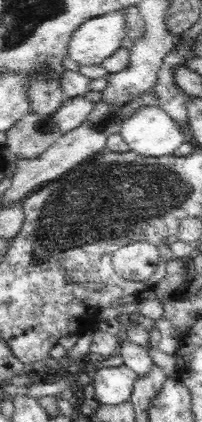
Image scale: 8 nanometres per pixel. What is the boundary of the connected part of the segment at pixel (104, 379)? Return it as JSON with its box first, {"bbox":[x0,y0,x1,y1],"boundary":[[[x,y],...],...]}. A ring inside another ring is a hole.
{"bbox":[93,364,136,405],"boundary":[[[126,364],[98,369],[93,377],[95,399],[99,405],[114,405],[131,398],[136,372]]]}

